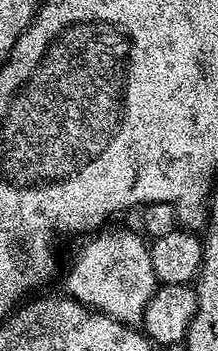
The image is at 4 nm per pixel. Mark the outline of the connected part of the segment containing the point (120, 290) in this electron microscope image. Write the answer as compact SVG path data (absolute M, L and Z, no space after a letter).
M141 236L97 237L93 238L95 241L87 247L86 253L79 255L66 281L69 296L99 313L107 313L112 319L137 326L156 288L147 242Z

